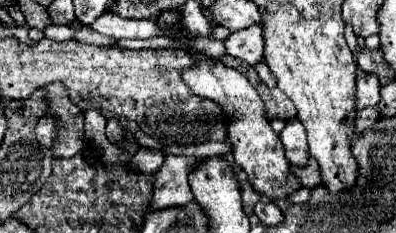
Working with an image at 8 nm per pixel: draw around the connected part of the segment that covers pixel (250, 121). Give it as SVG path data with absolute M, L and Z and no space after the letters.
M198 52L200 62L184 72L186 84L202 98L216 100L222 108L232 116L228 128L228 142L234 146L234 160L246 172L248 182L260 192L270 198L286 198L290 192L300 188L300 182L290 174L290 164L284 156L282 142L278 134L270 128L270 122L264 114L264 104L256 92L256 88L248 82L248 78L234 68L222 66L206 58Z

